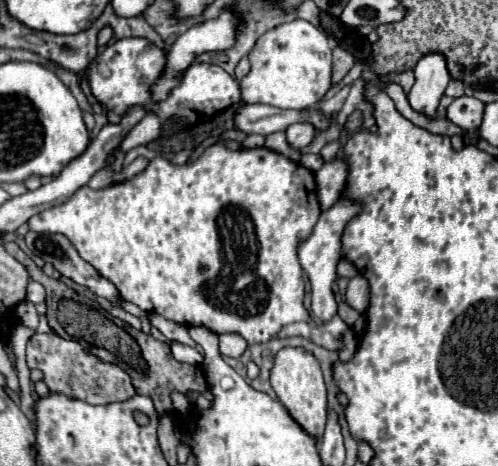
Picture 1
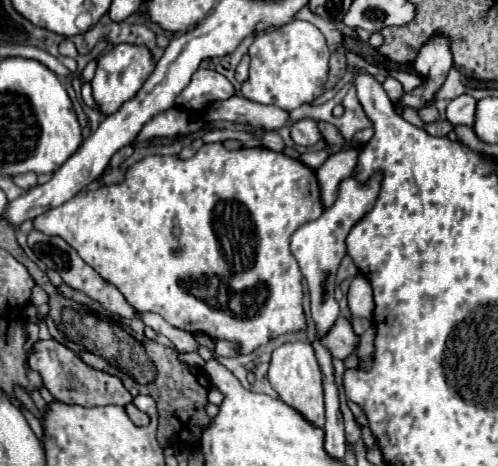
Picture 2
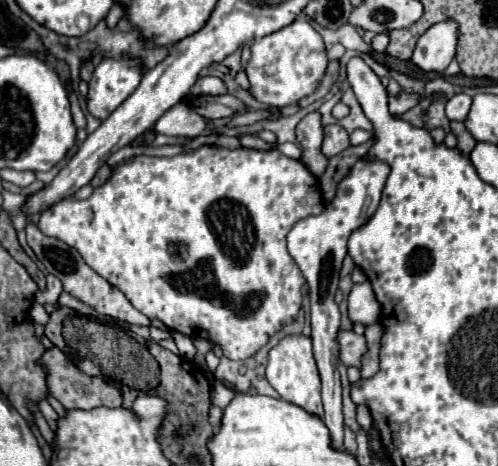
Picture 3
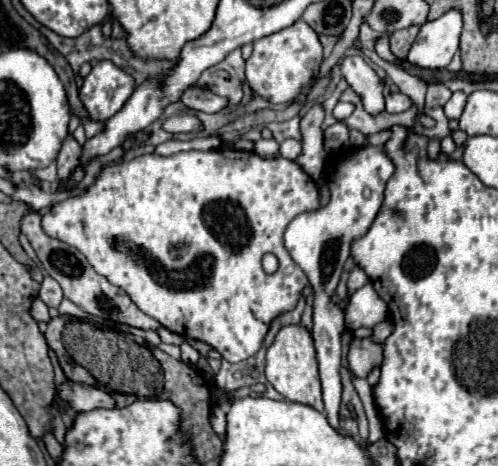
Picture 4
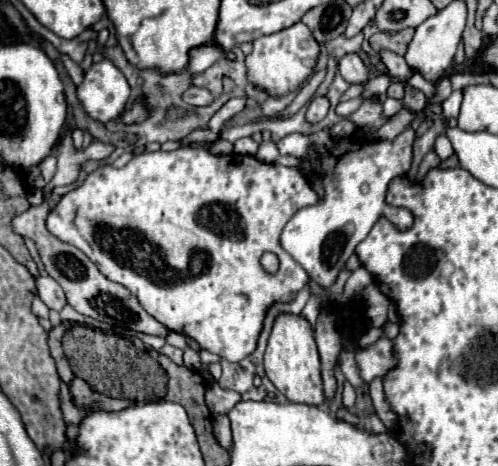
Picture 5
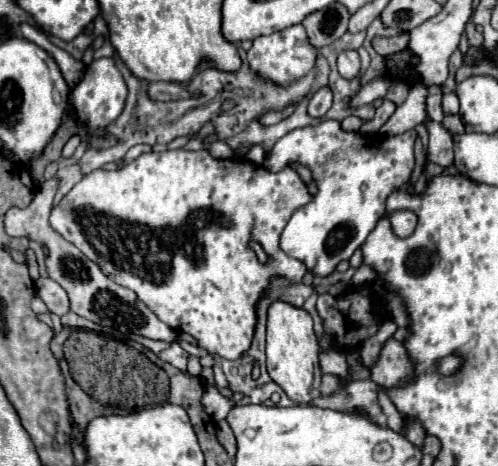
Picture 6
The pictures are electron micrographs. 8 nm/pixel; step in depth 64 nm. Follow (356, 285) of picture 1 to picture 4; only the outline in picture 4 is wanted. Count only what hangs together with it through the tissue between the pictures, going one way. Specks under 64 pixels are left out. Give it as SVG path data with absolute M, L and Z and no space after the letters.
M368 282L350 296L350 304L346 308L346 326L352 330L360 326L374 328L382 320L386 320L386 302Z

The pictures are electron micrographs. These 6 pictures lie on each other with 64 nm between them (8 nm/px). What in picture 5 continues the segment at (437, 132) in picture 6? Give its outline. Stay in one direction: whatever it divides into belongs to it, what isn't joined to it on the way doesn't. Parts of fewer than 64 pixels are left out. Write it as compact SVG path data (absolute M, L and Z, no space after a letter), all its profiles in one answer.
M438 136L436 138L436 144L434 144L434 150L436 150L436 154L442 158L442 160L446 160L448 156L452 156L454 154L454 148L452 148L452 144L450 144L450 140L448 140L448 136Z

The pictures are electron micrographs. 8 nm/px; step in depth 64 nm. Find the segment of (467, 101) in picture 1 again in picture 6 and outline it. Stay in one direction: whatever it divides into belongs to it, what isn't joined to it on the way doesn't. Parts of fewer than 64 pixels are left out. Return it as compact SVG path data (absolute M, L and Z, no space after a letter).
M450 92L450 94L444 96L444 100L442 100L442 108L444 108L444 114L458 114L460 104L458 104L458 96L456 96L456 92Z

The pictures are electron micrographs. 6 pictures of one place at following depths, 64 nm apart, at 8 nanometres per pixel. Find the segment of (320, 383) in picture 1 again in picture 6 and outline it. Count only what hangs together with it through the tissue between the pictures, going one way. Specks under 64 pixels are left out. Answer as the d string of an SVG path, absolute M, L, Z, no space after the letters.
M274 302L268 310L266 368L270 378L286 392L286 396L294 404L310 404L320 396L322 370L320 370L318 354L320 354L320 346L312 330L312 318L308 316L308 312L284 302Z

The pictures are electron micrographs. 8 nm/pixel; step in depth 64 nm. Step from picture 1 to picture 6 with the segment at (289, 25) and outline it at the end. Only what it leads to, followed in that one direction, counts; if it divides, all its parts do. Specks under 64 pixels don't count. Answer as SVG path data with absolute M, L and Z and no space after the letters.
M296 24L286 30L256 38L252 48L248 50L248 64L260 78L274 82L278 86L290 86L292 82L300 80L302 76L306 76L314 68L316 56L318 56L318 50L308 42L304 26Z

